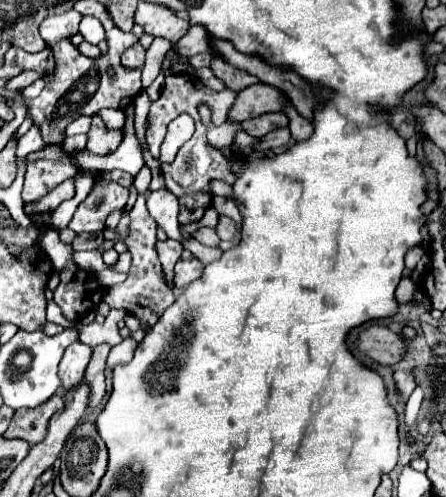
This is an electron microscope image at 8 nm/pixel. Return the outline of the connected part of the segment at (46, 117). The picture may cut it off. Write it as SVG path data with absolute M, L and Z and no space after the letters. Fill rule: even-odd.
M106 17L104 29L106 29L108 53L104 53L104 55L100 55L96 59L90 59L90 57L80 59L80 63L84 63L84 67L54 67L54 73L52 73L50 81L46 83L42 93L36 97L38 101L30 101L30 111L32 111L34 123L40 125L44 143L60 147L62 141L64 141L66 125L70 121L74 121L78 115L94 115L98 111L96 105L108 105L112 109L124 109L142 91L140 71L126 71L120 65L120 55L124 53L126 47L134 45L138 41L138 37L134 33L120 31L112 23L110 17ZM110 65L116 69L116 77L114 79L106 73L106 69ZM78 109L80 109L80 113L78 113Z

